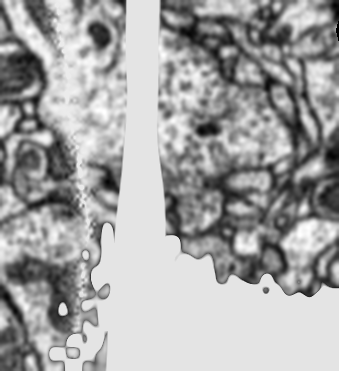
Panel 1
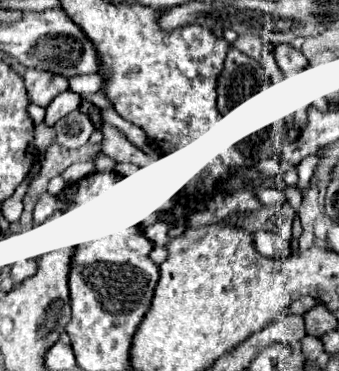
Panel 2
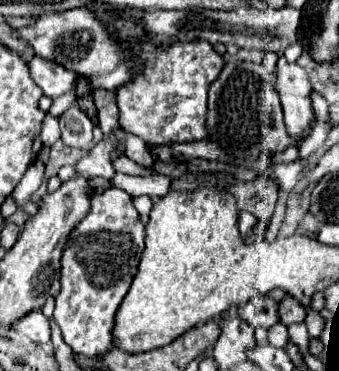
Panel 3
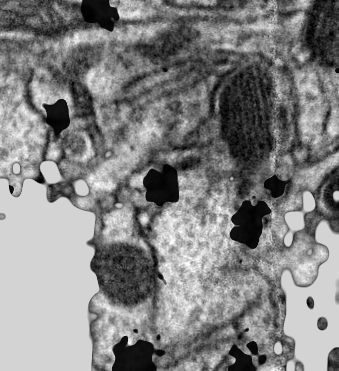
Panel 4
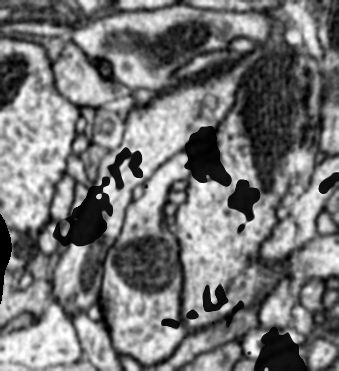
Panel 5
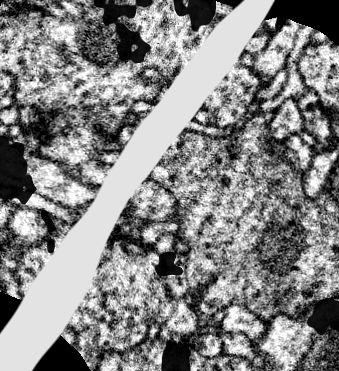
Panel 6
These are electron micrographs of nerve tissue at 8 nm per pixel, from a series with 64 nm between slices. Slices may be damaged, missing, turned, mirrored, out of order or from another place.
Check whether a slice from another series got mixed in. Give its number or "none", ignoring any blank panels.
6

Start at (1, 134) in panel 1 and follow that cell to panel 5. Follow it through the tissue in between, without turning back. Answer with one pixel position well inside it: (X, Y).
(77, 77)

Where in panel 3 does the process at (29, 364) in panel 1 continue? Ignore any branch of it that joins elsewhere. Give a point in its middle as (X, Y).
(36, 326)

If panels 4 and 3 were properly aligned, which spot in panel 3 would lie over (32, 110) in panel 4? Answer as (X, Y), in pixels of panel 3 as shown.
(35, 86)

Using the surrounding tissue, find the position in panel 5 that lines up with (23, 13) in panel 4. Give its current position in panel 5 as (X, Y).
(41, 5)

